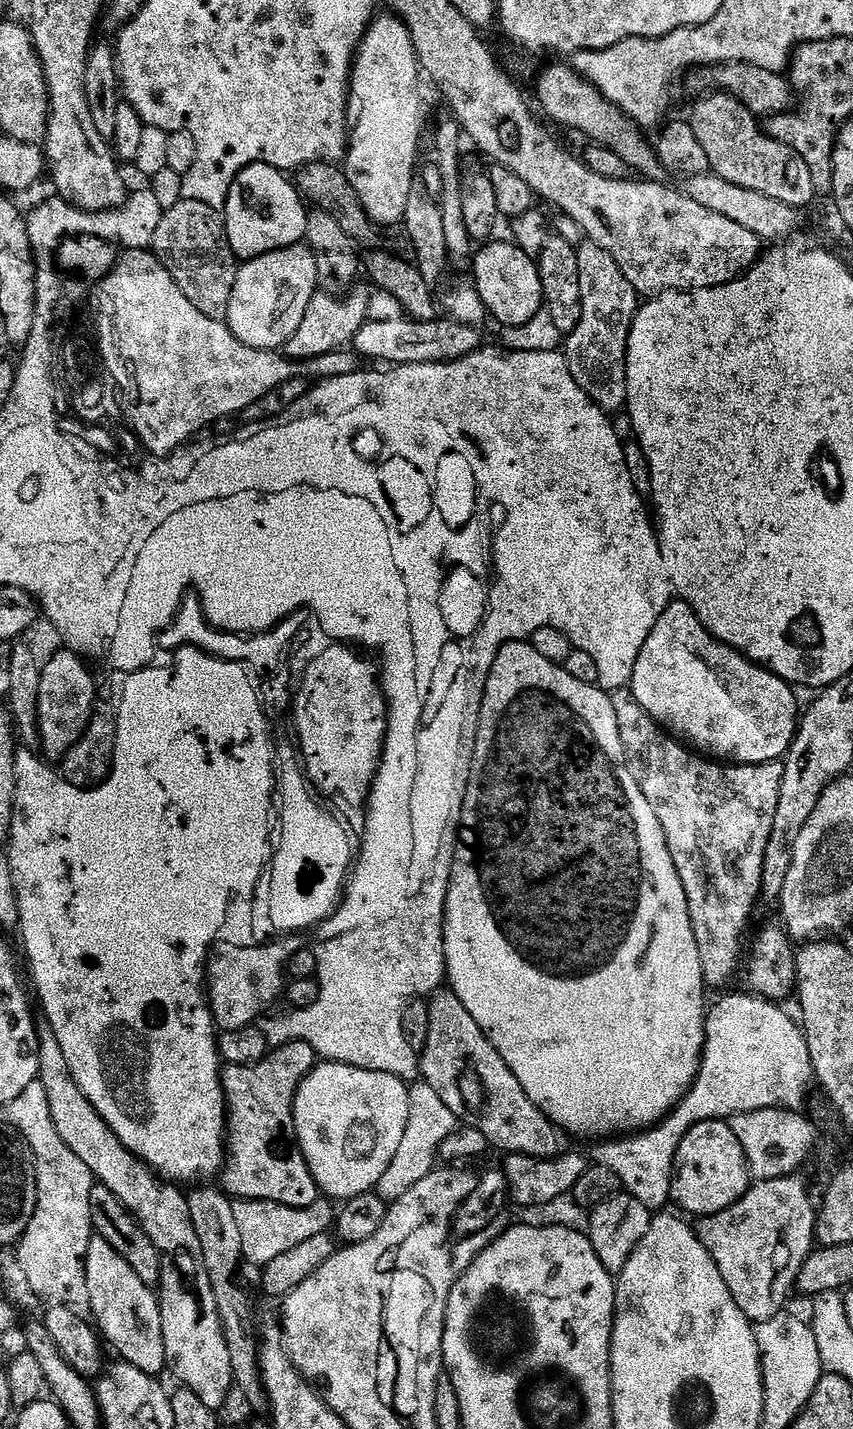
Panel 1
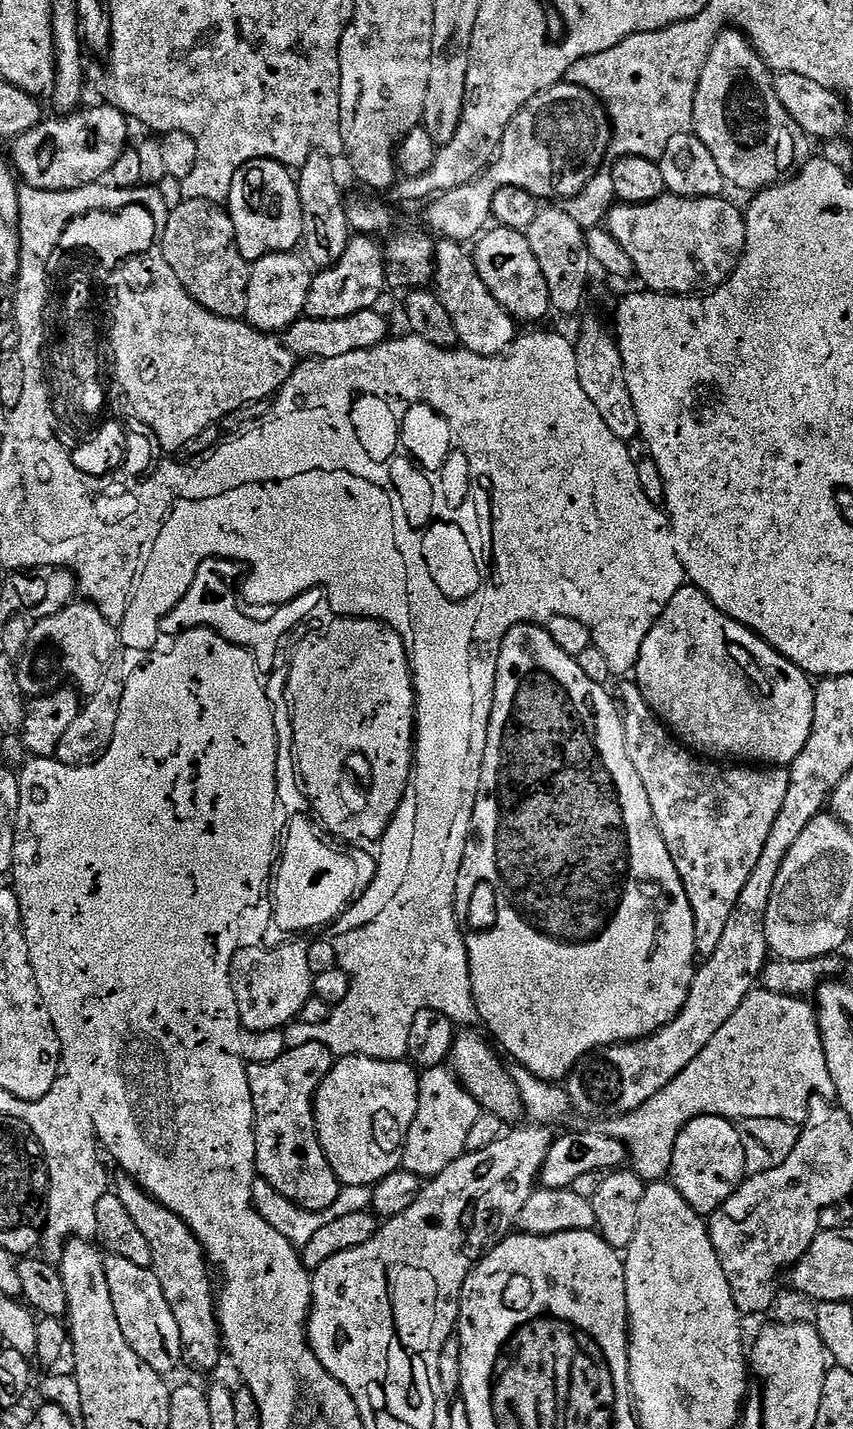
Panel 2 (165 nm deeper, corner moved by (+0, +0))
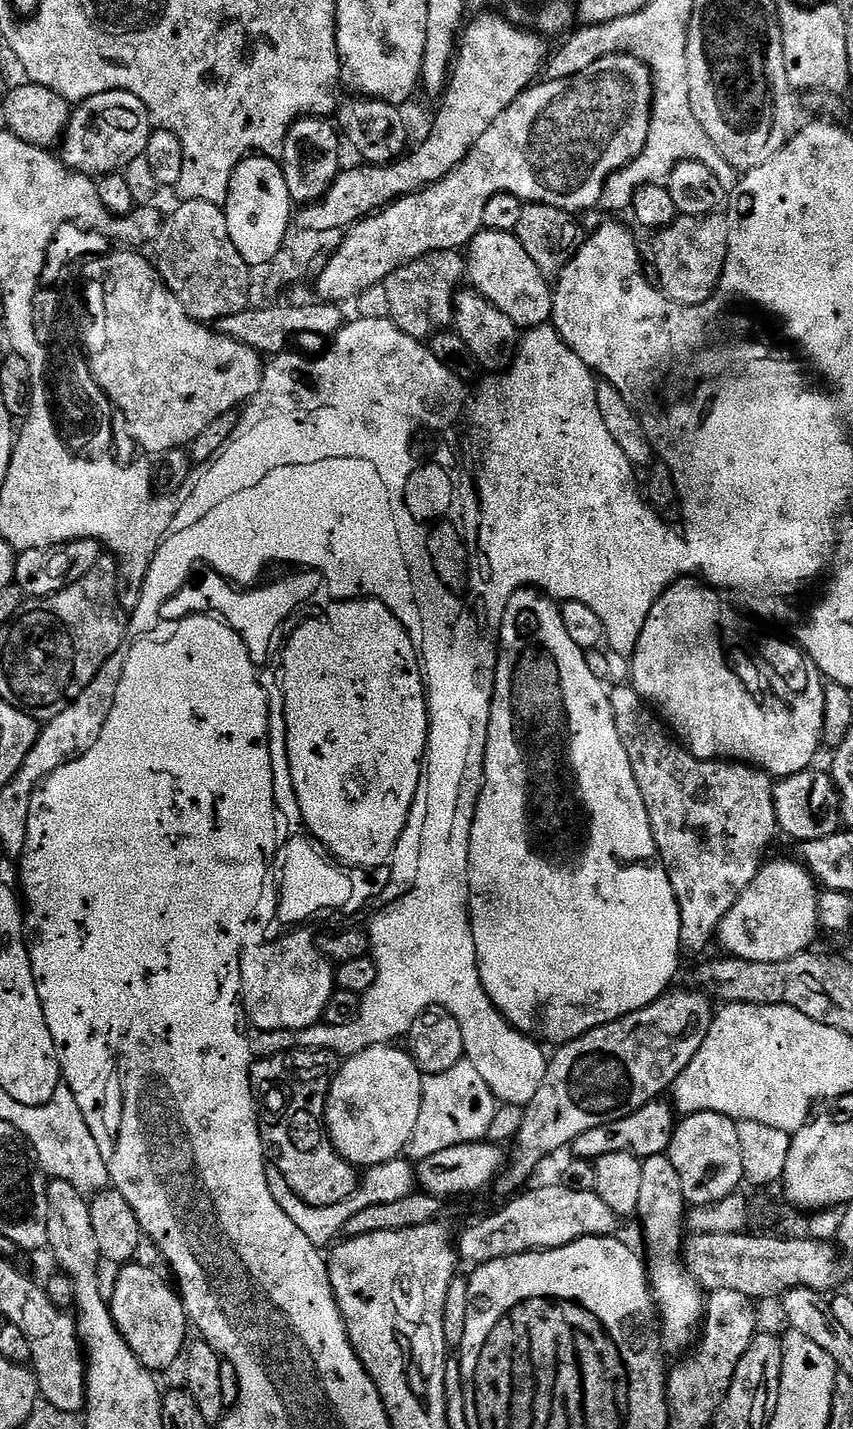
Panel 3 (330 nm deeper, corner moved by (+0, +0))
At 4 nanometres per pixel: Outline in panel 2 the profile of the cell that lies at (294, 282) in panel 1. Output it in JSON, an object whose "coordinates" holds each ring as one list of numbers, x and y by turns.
{"coordinates":[[272,252,253,261,248,275,247,323,259,332,278,334,301,319,312,285,313,271,307,261,294,252]]}

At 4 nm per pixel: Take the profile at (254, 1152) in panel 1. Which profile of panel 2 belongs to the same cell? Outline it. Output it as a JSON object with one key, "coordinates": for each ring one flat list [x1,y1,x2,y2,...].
{"coordinates":[[310,1041,304,1046,298,1046,297,1048,289,1048,282,1054,282,1058,278,1058,278,1062,270,1062,269,1064,248,1064,248,1081,250,1082,250,1094,252,1095,252,1101,254,1102,254,1110,256,1111,256,1170,257,1173,267,1183,271,1184,281,1196,284,1196,291,1204,296,1205,297,1209,304,1212,324,1212,334,1203,335,1200,340,1197,342,1191,342,1185,340,1179,334,1174,334,1170,330,1166,330,1162,326,1158,326,1154,322,1150,320,1145,320,1139,316,1133,316,1092,320,1089,320,1083,326,1078,326,1074,330,1074,332,1065,334,1063,334,1057,330,1050,326,1046,319,1044,318,1042]]}

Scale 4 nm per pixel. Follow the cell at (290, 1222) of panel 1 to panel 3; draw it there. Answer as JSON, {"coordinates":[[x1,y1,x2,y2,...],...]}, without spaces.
{"coordinates":[[397,1158,386,1164,367,1169,363,1173,362,1180,363,1183,357,1187,356,1193,350,1198,346,1198,334,1206,315,1208,302,1202,298,1198,298,1194,294,1194,294,1190,290,1190,286,1178,282,1178,280,1171,271,1166,266,1167,266,1182,270,1186,270,1194,274,1198,274,1202,278,1202,282,1214,286,1214,286,1218,290,1218,290,1222,294,1222,294,1226,298,1226,298,1230,302,1230,302,1234,306,1234,306,1238,310,1238,310,1242,317,1246,325,1246,324,1244,328,1243,331,1245,343,1233,346,1222,350,1222,350,1218,354,1218,354,1214,358,1214,358,1210,366,1210,366,1206,398,1202,398,1198,406,1198,417,1187,413,1165,404,1158]]}

